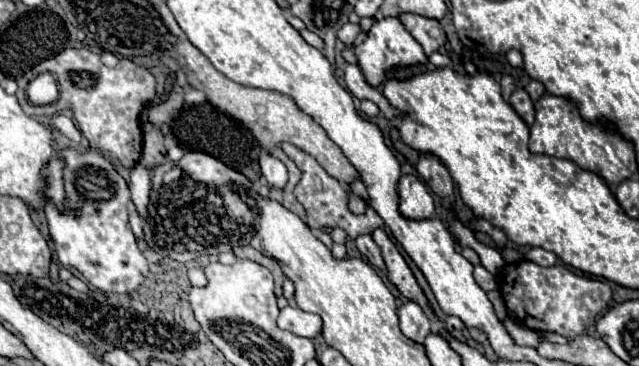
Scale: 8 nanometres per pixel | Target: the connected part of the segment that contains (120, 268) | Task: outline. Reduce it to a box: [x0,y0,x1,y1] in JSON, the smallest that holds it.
[46,149,148,293]

